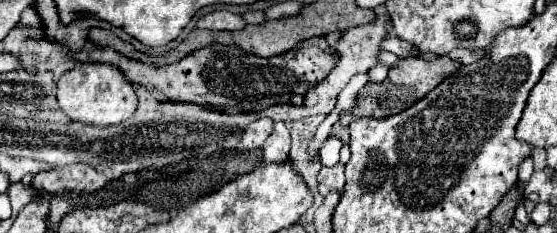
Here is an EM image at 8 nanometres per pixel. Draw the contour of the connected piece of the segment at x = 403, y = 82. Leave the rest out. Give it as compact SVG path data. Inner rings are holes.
M423 56L399 58L397 64L389 68L389 74L381 84L367 84L359 92L359 104L351 112L345 112L333 124L331 136L337 136L337 138L343 140L343 144L347 144L347 140L349 140L349 122L353 122L353 118L363 118L363 116L385 118L385 116L391 116L391 114L399 114L399 112L407 110L409 106L413 106L415 102L419 102L423 96L427 96L441 80L449 78L460 66L460 64L451 60L449 56L439 56L435 60L425 60Z

